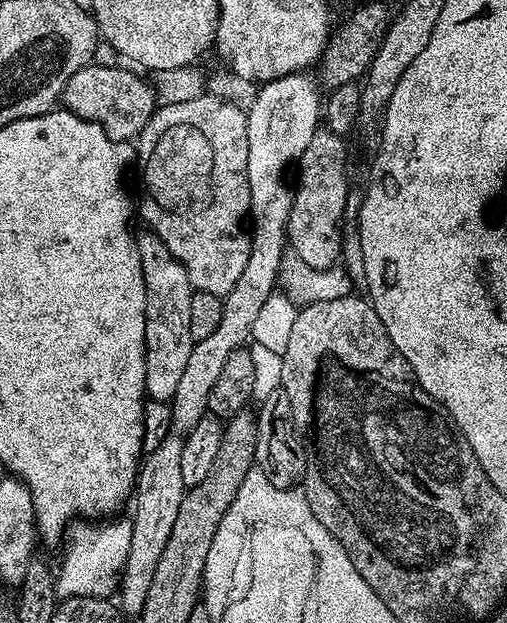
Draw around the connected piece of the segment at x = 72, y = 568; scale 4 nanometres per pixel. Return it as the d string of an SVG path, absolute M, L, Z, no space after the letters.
M118 517L107 521L78 519L67 530L68 547L56 571L55 593L57 600L70 597L102 598L109 600L119 588L126 559L129 558L132 522Z

